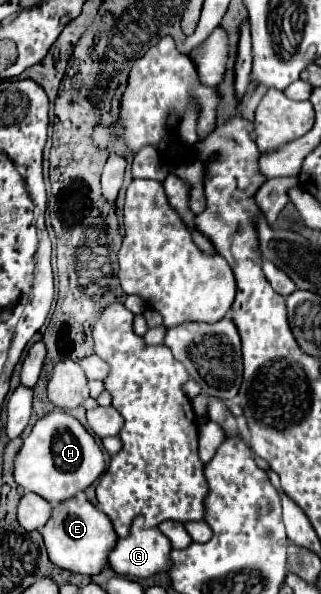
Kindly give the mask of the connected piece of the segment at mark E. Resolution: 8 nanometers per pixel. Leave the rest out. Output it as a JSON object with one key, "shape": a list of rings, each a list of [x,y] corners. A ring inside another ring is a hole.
{"shape":[[[74,499],[54,507],[50,521],[42,529],[42,537],[50,561],[80,575],[98,575],[108,565],[108,553],[118,541],[112,521],[100,509],[92,503],[76,503]]]}

